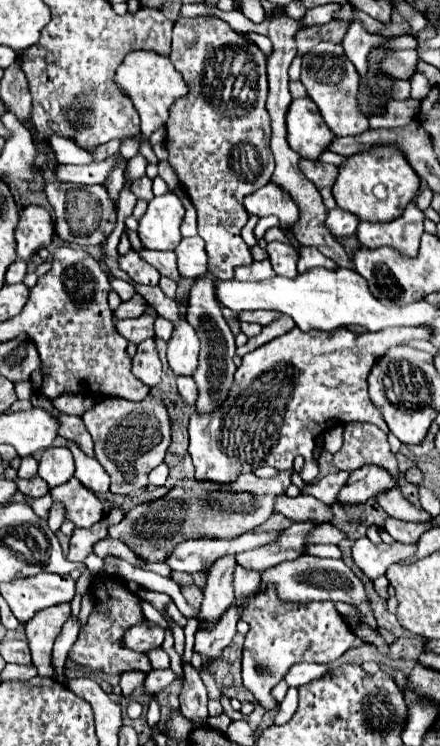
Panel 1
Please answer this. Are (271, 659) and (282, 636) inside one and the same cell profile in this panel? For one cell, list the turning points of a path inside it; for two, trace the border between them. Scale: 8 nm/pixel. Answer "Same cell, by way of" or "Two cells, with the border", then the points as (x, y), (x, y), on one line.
Same cell, by way of (278, 648)

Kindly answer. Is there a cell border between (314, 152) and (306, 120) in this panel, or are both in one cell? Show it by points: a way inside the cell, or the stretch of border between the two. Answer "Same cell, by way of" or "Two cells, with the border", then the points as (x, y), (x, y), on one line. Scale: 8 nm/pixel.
Same cell, by way of (305, 146)

